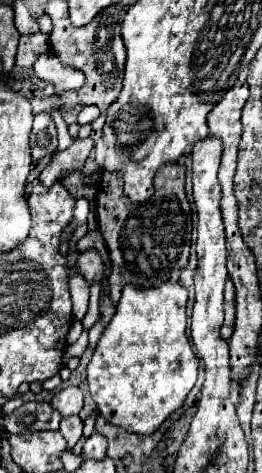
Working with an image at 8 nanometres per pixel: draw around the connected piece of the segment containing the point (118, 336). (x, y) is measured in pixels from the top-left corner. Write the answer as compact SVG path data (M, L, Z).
M167 281L151 289L137 289L137 287L123 289L115 315L111 323L105 327L97 343L97 349L93 353L93 359L87 367L91 397L97 403L99 413L111 425L137 435L151 435L171 413L175 413L183 405L187 393L197 381L197 357L185 335L185 325L187 325L185 305L187 305L187 293L185 289L181 289L179 283Z

